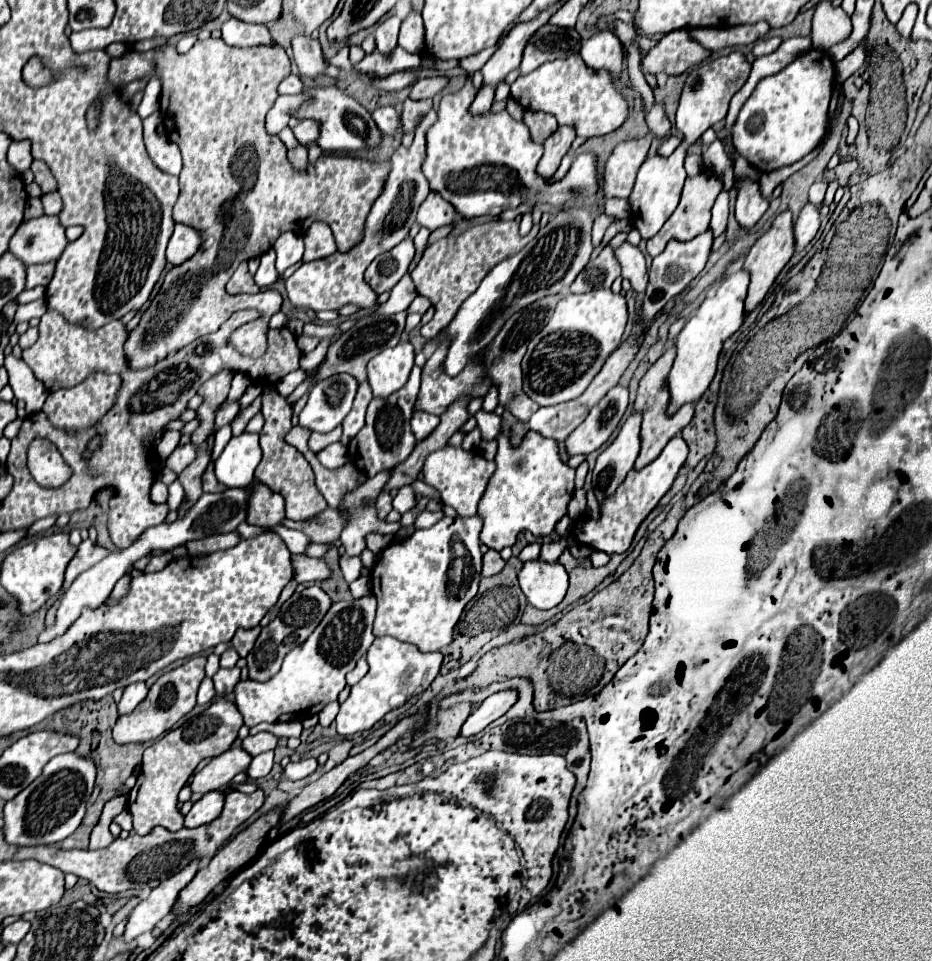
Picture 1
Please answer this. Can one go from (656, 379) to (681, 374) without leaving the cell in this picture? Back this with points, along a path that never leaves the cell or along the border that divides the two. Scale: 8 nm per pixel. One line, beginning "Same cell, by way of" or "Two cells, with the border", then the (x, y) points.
Two cells, with the border (674, 343), (677, 353), (667, 380), (669, 394), (671, 395), (667, 412), (673, 415), (686, 403), (696, 402)

